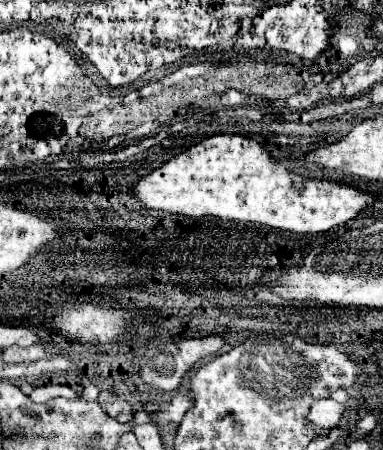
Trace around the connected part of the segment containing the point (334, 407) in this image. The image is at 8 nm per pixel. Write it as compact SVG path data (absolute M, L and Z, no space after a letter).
M324 399L324 401L316 401L310 409L308 419L318 425L318 427L326 427L326 429L334 429L348 413L348 407L344 403L336 403L332 399Z

